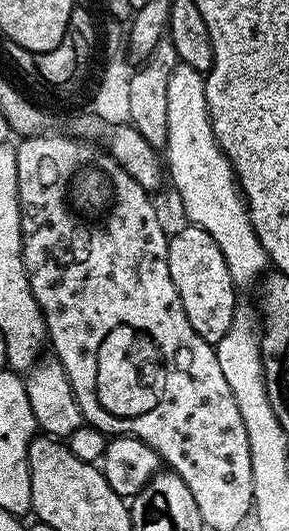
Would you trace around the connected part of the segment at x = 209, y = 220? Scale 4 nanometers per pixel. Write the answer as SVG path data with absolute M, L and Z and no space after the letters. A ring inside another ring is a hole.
M179 62L176 70L172 70L172 78L168 78L168 138L164 149L164 164L168 169L168 180L174 183L178 191L178 200L186 211L191 225L202 228L220 246L220 254L224 254L224 262L238 266L241 260L247 260L256 267L267 267L268 257L264 246L260 246L260 238L256 238L256 230L250 221L250 211L246 208L246 197L238 186L232 166L228 162L222 148L214 137L208 114L206 101L206 77L203 73L192 70L192 66Z

